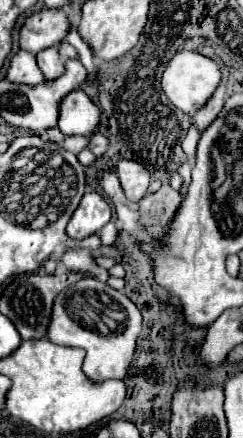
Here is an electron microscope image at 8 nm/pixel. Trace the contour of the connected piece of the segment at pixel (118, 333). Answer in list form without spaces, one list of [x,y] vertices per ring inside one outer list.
[[[90,276],[76,282],[68,290],[64,290],[60,298],[56,298],[52,322],[48,326],[48,338],[54,344],[86,350],[84,374],[94,384],[126,376],[140,332],[142,314],[136,304],[120,290],[114,290],[112,286],[102,284]]]

